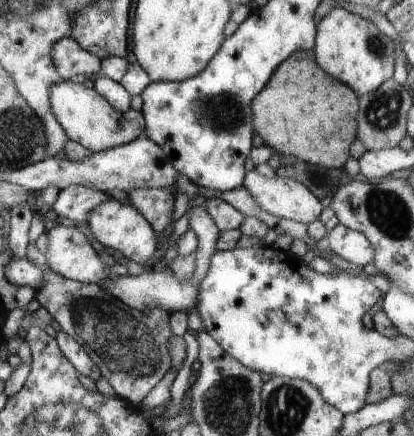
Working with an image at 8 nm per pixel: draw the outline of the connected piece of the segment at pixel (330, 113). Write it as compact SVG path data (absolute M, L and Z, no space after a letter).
M300 50L300 52L294 52L294 54L289 58L286 58L284 62L274 70L272 78L268 80L268 84L264 86L264 90L262 90L260 94L256 94L256 97L252 100L251 110L254 132L256 135L260 134L260 136L266 140L265 145L268 144L270 148L274 148L274 150L280 152L280 154L290 154L290 156L300 158L303 162L310 162L310 164L314 166L326 169L343 169L347 160L351 156L348 150L351 150L352 143L356 140L357 115L359 108L358 98L359 96L356 95L346 84L338 82L338 80L335 80L332 76L328 76L321 67L318 67L313 50Z

